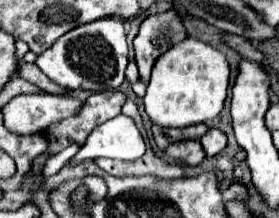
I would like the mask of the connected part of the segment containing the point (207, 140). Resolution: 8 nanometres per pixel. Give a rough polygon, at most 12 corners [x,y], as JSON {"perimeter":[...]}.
{"perimeter":[[212,127],[202,135],[206,155],[214,157],[226,147],[224,131]]}

